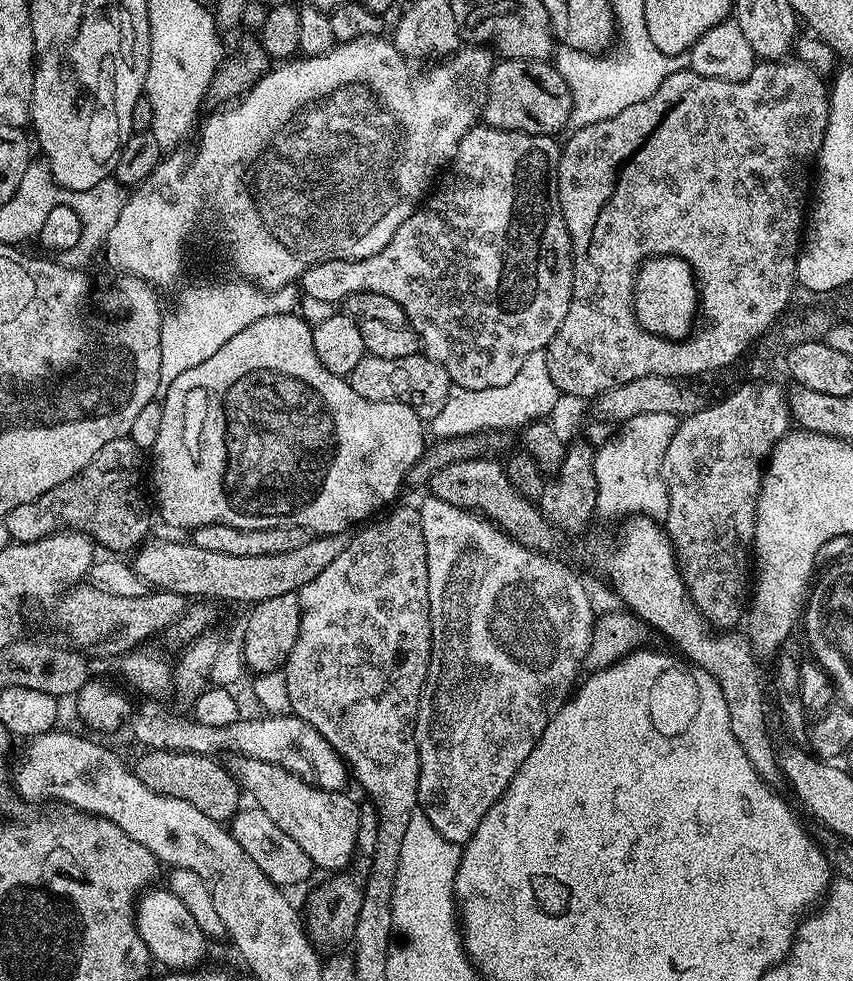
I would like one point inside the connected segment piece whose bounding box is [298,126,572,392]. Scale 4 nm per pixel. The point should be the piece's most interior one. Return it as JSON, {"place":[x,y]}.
{"place":[483,268]}

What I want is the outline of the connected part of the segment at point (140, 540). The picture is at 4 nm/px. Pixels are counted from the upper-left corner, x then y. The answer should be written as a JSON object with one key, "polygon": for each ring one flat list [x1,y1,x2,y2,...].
{"polygon":[[130,438,106,442,106,446,102,446,102,450,98,450,98,454,94,454,92,461,81,472,74,474,74,478,66,478,62,486,46,490,46,494,34,498,34,502,14,506,10,514,2,517,9,541,18,544,38,542,56,532,71,530,92,537,99,547,101,544,109,548,109,553,131,553,145,543,152,516,154,520,150,496,146,491,146,468,144,472,140,456,142,449]]}

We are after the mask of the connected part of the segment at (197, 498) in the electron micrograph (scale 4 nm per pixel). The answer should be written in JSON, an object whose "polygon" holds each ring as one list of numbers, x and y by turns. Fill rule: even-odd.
{"polygon":[[280,312,277,316,258,318,258,322,246,326,242,334,234,334,234,338,230,338,230,342,226,342,222,350,210,354,206,362,178,374,178,378,174,378,174,382,170,382,163,389,162,426,158,430,158,442,154,442,150,450,153,468,153,472,152,468,150,472,150,488,154,493,154,504,158,509,159,519,161,516,165,525,178,526,185,530,207,524,229,524,246,530,270,526,302,526,309,534,335,536,347,533,347,528,351,524,359,525,375,517,375,512,379,508,387,509,387,504,399,494,404,480,406,484,412,467,419,462,420,455,425,450,425,425,420,416,414,414,414,410,402,402,370,402,362,398,362,394,354,394,345,377,336,376,330,370,326,370,326,366,322,366,314,350,312,329,313,325,306,323,303,316,292,312]]}

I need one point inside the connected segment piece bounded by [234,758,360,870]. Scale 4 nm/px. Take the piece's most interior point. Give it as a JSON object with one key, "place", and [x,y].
{"place":[325,824]}

